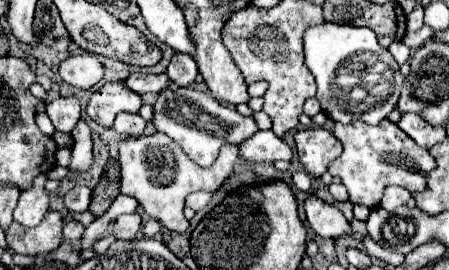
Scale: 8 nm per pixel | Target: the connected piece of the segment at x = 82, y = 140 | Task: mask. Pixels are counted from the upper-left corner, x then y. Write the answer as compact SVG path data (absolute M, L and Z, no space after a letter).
M80 120L76 124L76 128L72 130L72 134L76 138L76 146L72 148L72 158L70 158L68 168L74 172L88 172L94 162L90 128L85 121Z

